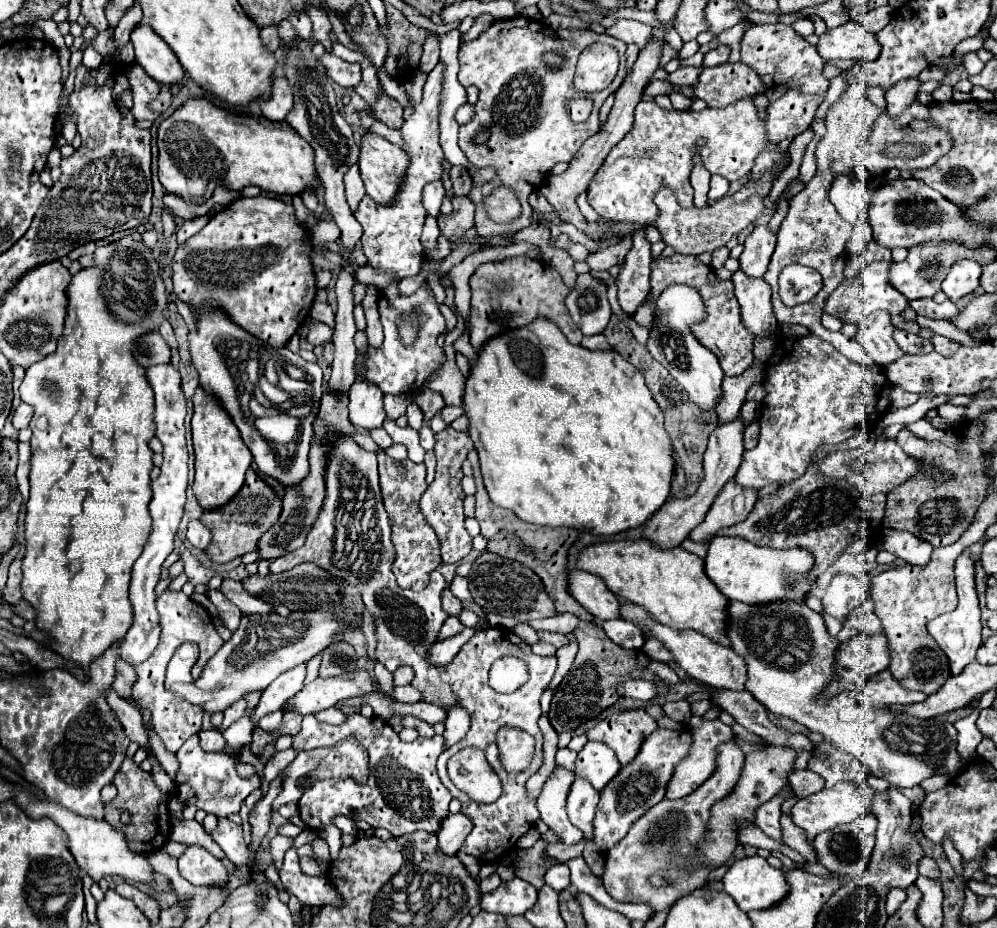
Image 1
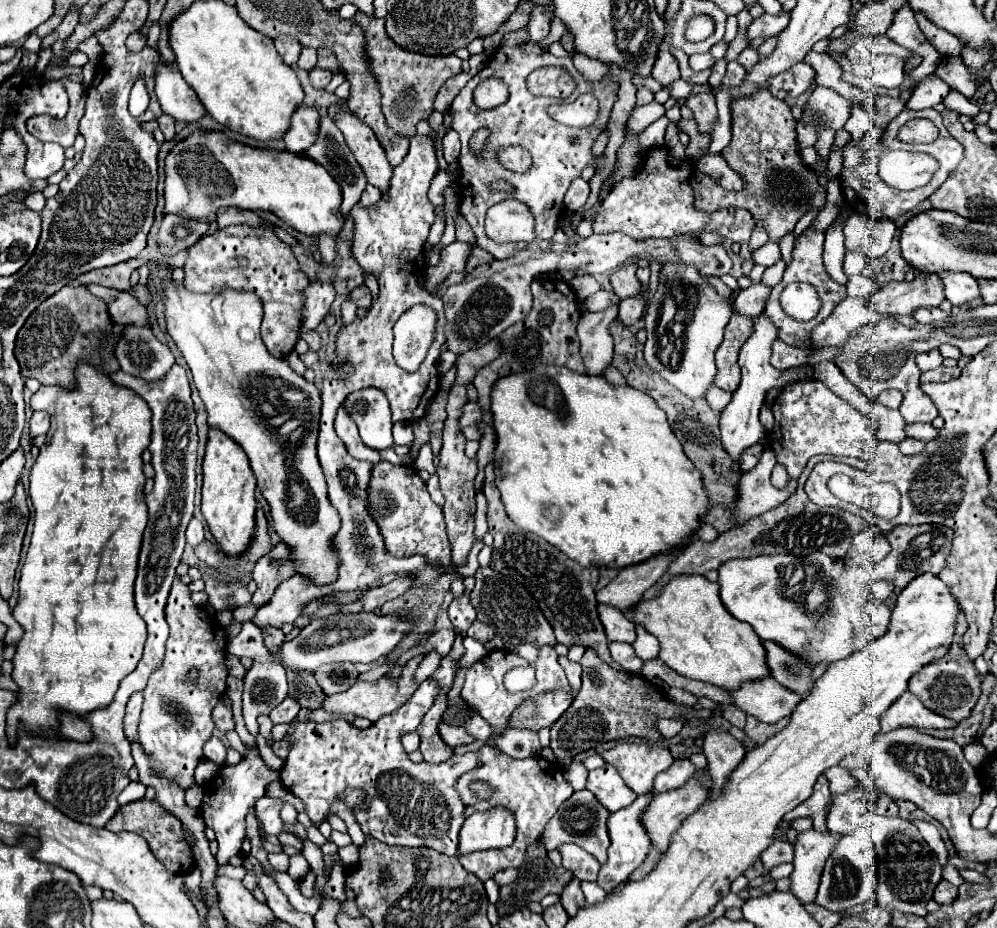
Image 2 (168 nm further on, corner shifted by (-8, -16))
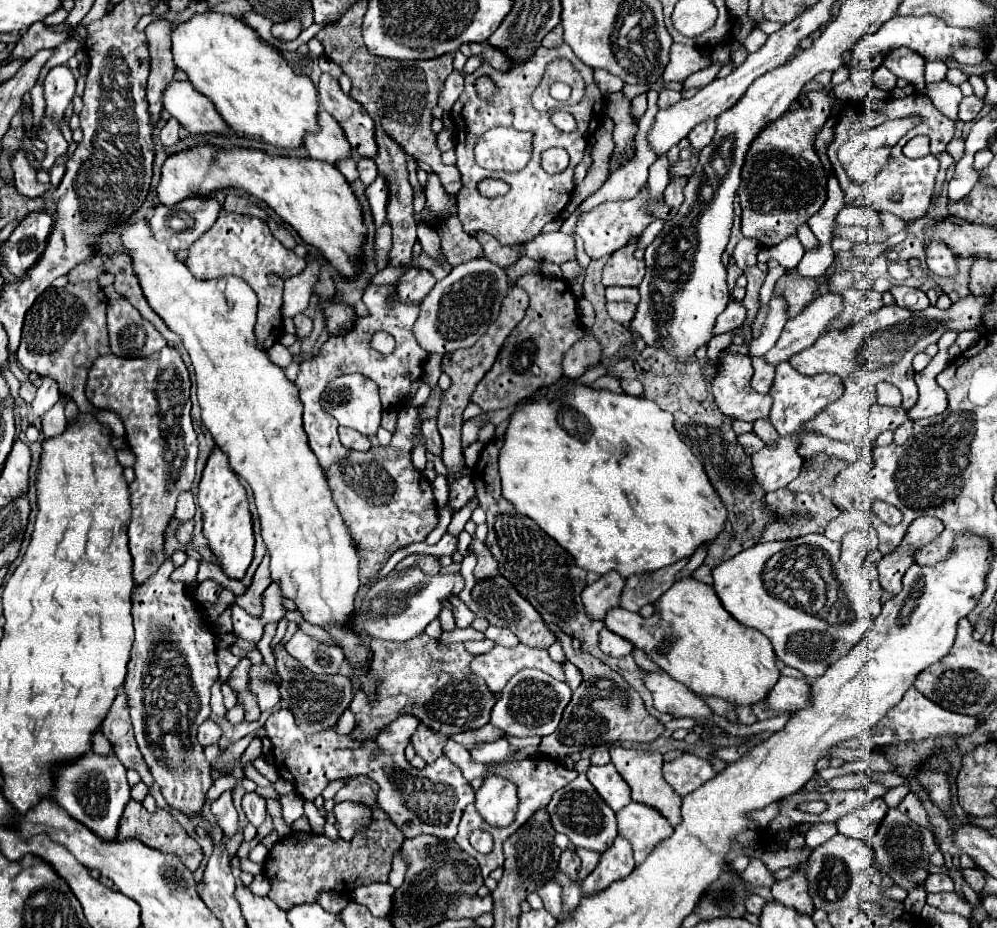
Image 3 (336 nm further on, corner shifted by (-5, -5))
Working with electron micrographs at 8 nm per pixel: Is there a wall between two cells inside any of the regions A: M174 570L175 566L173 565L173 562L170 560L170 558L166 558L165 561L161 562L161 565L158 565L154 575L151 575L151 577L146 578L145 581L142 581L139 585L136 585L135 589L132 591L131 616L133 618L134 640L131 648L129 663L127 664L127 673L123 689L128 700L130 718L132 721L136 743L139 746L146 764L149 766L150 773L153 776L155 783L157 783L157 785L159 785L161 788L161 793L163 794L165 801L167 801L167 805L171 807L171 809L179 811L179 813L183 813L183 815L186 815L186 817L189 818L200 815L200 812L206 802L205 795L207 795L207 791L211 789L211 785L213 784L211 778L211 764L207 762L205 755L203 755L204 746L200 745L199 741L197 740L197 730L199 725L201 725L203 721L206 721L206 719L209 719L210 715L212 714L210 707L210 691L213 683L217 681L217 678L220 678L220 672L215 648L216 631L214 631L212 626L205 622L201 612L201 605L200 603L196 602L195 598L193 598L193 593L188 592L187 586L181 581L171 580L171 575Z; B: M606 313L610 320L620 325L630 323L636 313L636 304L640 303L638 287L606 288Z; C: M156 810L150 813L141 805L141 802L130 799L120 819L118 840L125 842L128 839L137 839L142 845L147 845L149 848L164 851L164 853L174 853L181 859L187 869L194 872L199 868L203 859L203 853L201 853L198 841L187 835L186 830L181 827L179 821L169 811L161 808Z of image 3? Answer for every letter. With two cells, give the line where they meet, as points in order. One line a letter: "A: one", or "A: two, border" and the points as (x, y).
A: one
B: two, border (608, 302), (627, 301), (635, 304)
C: one

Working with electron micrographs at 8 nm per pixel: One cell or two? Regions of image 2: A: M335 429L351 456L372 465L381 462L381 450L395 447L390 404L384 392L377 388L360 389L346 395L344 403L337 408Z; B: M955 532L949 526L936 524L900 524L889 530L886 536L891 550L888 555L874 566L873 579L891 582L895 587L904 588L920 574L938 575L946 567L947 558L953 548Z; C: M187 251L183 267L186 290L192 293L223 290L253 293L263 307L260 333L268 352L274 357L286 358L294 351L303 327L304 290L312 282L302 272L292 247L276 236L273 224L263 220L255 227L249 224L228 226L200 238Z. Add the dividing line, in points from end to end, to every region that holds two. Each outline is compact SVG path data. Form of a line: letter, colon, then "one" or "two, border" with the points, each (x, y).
A: two, border (344, 402), (347, 412), (355, 421), (360, 439), (369, 447), (379, 451)
B: one
C: one

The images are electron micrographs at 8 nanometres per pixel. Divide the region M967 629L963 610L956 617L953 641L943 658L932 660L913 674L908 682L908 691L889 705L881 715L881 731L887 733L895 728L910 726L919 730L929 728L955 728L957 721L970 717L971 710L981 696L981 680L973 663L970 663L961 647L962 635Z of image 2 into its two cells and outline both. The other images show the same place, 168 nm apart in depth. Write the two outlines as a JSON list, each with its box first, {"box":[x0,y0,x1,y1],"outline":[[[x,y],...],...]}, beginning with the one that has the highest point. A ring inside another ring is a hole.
[{"box":[908,609,981,721],"outline":[[[959,609],[956,617],[953,641],[949,652],[943,658],[932,660],[921,670],[913,674],[908,682],[908,691],[915,694],[924,707],[940,716],[961,721],[970,717],[971,710],[981,696],[981,680],[973,663],[970,663],[961,647],[962,635],[967,629],[967,621],[963,610]]]},{"box":[881,691,957,733],"outline":[[[910,691],[904,692],[901,696],[889,705],[881,715],[881,731],[887,733],[895,728],[910,726],[919,730],[929,728],[955,728],[957,721],[946,718],[931,712],[922,705]]]}]

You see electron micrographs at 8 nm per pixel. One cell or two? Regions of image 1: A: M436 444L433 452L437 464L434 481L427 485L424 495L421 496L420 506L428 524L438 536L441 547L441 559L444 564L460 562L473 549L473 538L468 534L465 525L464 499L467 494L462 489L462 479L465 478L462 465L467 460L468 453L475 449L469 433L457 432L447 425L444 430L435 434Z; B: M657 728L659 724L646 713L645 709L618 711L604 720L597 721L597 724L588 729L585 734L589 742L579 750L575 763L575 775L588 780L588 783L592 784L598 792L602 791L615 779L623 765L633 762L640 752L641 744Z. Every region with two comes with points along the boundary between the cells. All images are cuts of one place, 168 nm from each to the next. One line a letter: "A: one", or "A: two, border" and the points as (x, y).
A: one
B: two, border (589, 741), (594, 740), (605, 743), (622, 765)

